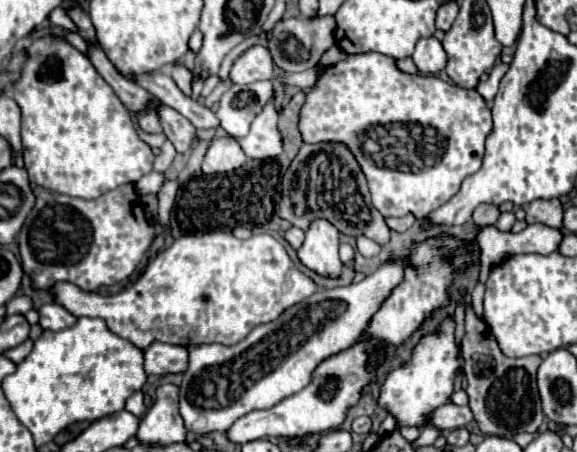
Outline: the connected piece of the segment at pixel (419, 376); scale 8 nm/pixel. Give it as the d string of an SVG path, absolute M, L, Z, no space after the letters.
M447 319L441 325L441 331L437 335L427 335L417 345L413 359L407 365L401 365L399 369L391 371L387 381L381 385L379 405L387 409L391 415L397 417L401 425L425 425L425 415L431 413L435 407L449 403L449 397L453 393L453 379L457 369L463 365L461 359L457 359L457 345L453 339L455 321Z

